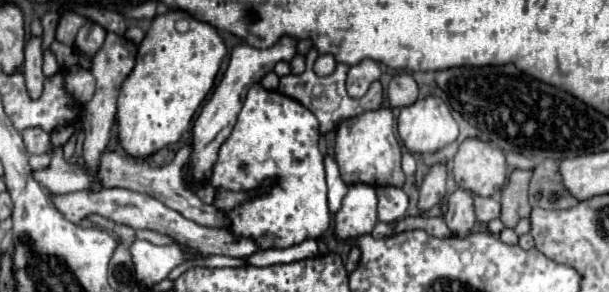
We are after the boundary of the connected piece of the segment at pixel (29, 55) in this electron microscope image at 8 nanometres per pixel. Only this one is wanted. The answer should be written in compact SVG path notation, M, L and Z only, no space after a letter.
M30 37L24 47L24 77L32 99L40 97L44 73L42 73L42 37Z

